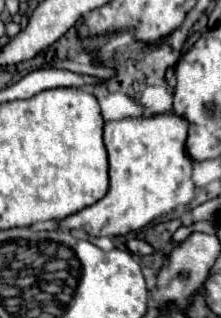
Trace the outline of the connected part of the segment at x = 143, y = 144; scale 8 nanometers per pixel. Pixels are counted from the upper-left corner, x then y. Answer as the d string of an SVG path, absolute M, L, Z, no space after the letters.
M172 112L152 118L126 118L104 124L104 146L110 160L110 188L96 204L60 220L64 230L84 230L90 238L124 236L140 230L156 218L166 216L176 206L186 206L194 198L192 160L184 144L188 122Z

